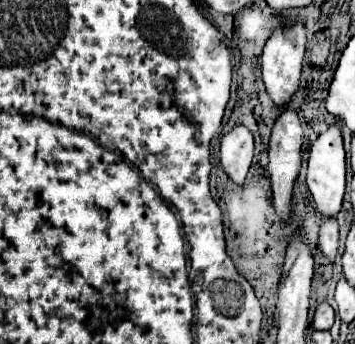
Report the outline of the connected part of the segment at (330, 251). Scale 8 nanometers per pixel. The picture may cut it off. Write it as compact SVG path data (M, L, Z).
M323 221L321 231L319 231L319 249L327 259L335 259L337 255L337 247L339 247L339 229L337 229L337 221Z

